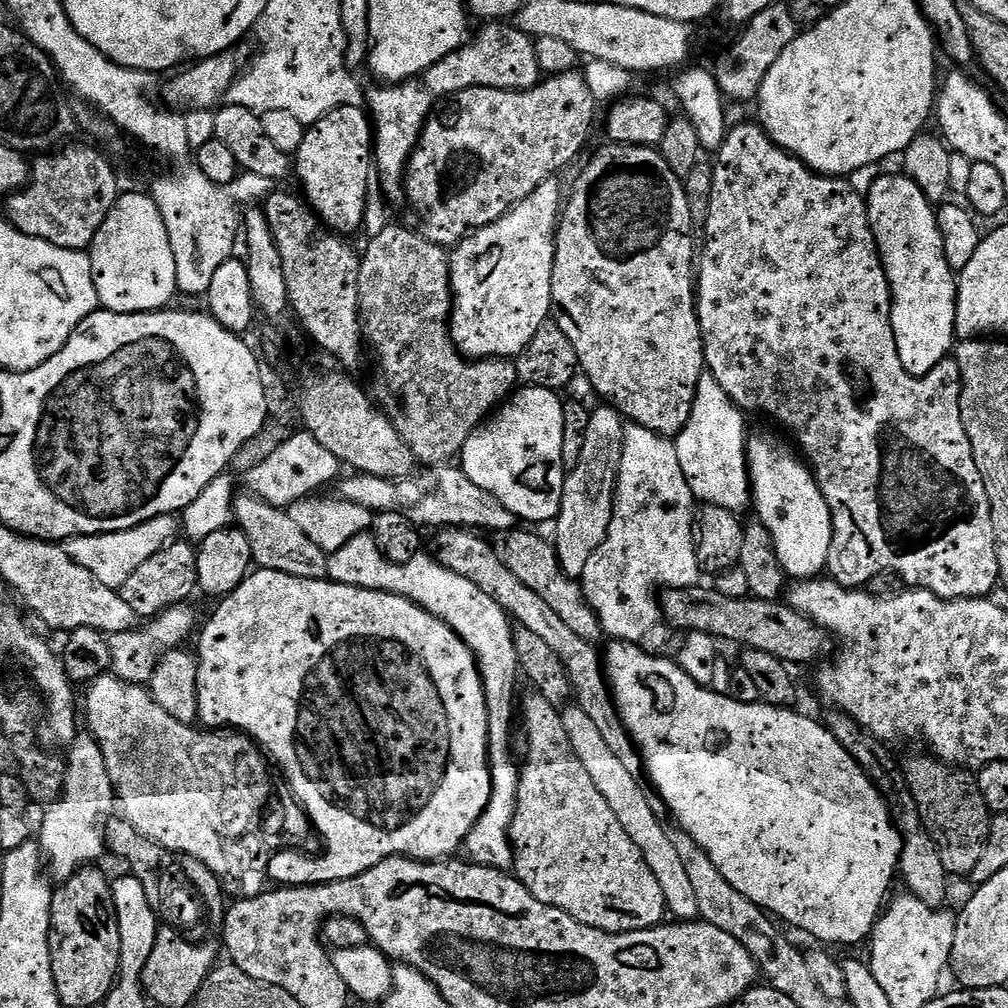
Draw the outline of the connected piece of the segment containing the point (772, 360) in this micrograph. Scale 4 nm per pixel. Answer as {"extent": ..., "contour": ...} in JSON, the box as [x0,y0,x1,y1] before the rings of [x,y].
{"extent":[696,123,1001,600],"contour":[[[759,123],[740,124],[727,129],[727,136],[722,142],[719,152],[714,156],[714,167],[712,170],[712,193],[710,194],[710,214],[707,222],[702,226],[702,232],[708,235],[708,241],[702,244],[702,255],[698,260],[698,295],[696,298],[696,313],[700,319],[700,329],[704,335],[704,362],[707,371],[726,390],[726,394],[736,403],[736,407],[741,410],[748,410],[748,407],[757,408],[760,412],[765,412],[772,420],[781,420],[786,427],[792,431],[791,439],[798,445],[803,459],[812,470],[822,494],[826,498],[826,506],[830,506],[832,515],[832,541],[830,542],[830,554],[828,555],[827,575],[833,580],[837,580],[843,588],[849,590],[860,590],[867,585],[868,581],[874,579],[883,572],[893,572],[900,577],[905,585],[912,588],[925,588],[927,592],[941,596],[944,600],[975,600],[977,598],[988,598],[993,595],[996,584],[1001,583],[1000,567],[998,566],[998,550],[996,549],[996,535],[994,534],[994,522],[992,521],[992,511],[990,510],[990,498],[986,494],[986,486],[982,482],[982,474],[974,462],[974,454],[970,446],[970,438],[966,438],[966,426],[962,426],[962,410],[960,409],[960,367],[954,358],[944,360],[930,374],[925,376],[912,376],[902,366],[902,358],[898,358],[898,346],[894,338],[892,329],[892,291],[886,278],[884,264],[880,260],[880,251],[876,245],[876,239],[872,233],[872,227],[868,221],[868,206],[865,197],[861,193],[852,189],[851,183],[844,178],[833,178],[822,176],[819,172],[812,171],[807,164],[801,162],[797,156],[792,156],[784,149],[780,148],[771,140],[767,132],[760,127]]]}

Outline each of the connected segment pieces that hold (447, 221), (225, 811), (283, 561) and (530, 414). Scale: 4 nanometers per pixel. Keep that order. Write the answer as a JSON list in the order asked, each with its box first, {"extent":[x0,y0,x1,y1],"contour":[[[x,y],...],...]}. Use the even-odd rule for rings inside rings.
[{"extent":[406,70,598,250],"contour":[[[580,70],[548,76],[533,88],[523,90],[473,88],[459,93],[459,100],[460,108],[456,104],[441,107],[428,117],[420,143],[408,160],[406,173],[406,200],[420,215],[422,234],[449,250],[455,249],[471,232],[498,222],[522,198],[534,194],[542,182],[560,174],[556,172],[562,171],[583,150],[598,108],[592,85]]]},{"extent":[87,674,274,900],"contour":[[[105,674],[93,680],[87,685],[88,692],[88,728],[87,731],[98,742],[102,754],[106,758],[106,774],[110,774],[110,782],[116,791],[118,801],[118,812],[123,819],[138,830],[138,834],[146,834],[154,842],[158,842],[169,854],[179,854],[198,858],[198,862],[206,862],[206,867],[214,870],[218,882],[224,887],[225,893],[229,897],[245,900],[254,898],[265,891],[268,879],[269,853],[264,853],[264,844],[260,841],[260,819],[264,816],[264,807],[268,804],[268,799],[274,796],[274,779],[268,773],[269,761],[265,753],[261,751],[255,740],[247,734],[241,734],[236,730],[201,730],[191,724],[178,722],[178,718],[170,718],[162,706],[153,698],[151,691],[145,685],[131,684],[128,680],[121,680],[119,676]]]},{"extent":[234,494,329,580],"contour":[[[242,494],[235,497],[234,520],[250,538],[250,550],[253,561],[260,564],[261,569],[281,576],[297,576],[311,580],[327,580],[329,553],[322,551],[302,531],[302,526],[294,522],[291,511],[275,508],[253,494]]]},{"extent":[458,387,566,524],"contour":[[[521,387],[513,391],[510,399],[493,415],[484,421],[473,432],[458,457],[459,467],[463,468],[466,478],[474,482],[474,486],[482,486],[510,514],[516,516],[517,521],[533,520],[540,524],[543,520],[555,521],[560,514],[562,490],[566,469],[564,467],[564,400],[553,389]]]}]

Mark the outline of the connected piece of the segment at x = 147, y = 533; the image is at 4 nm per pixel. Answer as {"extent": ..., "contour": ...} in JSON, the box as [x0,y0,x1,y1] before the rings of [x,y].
{"extent":[66,515,181,590],"contour":[[[175,515],[159,516],[130,530],[103,532],[97,536],[73,536],[67,541],[66,551],[70,559],[86,566],[86,570],[90,570],[90,574],[94,574],[98,582],[119,590],[126,578],[130,578],[130,574],[134,574],[134,570],[138,570],[138,566],[146,562],[146,558],[158,554],[158,550],[162,550],[181,535],[180,524],[176,520],[179,519]]]}

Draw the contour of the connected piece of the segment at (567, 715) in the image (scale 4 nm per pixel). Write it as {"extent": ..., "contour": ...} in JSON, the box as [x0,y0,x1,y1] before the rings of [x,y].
{"extent":[560,702,700,922],"contour":[[[569,702],[560,708],[560,717],[562,727],[566,729],[566,736],[570,738],[570,744],[574,746],[574,752],[581,759],[582,766],[586,766],[586,771],[590,773],[594,786],[598,786],[602,798],[606,798],[606,803],[610,805],[610,810],[614,810],[618,822],[625,828],[626,834],[630,834],[634,846],[642,850],[642,858],[646,858],[646,866],[650,866],[654,878],[658,878],[658,886],[662,886],[662,898],[667,915],[680,922],[697,919],[700,911],[694,886],[684,869],[678,849],[674,847],[672,832],[664,829],[664,824],[660,821],[655,806],[652,805],[653,797],[649,789],[647,787],[644,789],[640,785],[641,777],[630,771],[619,760],[618,754],[610,750],[610,745],[607,744],[606,738],[602,738],[598,725],[586,715],[586,710],[582,710],[582,706]]]}

